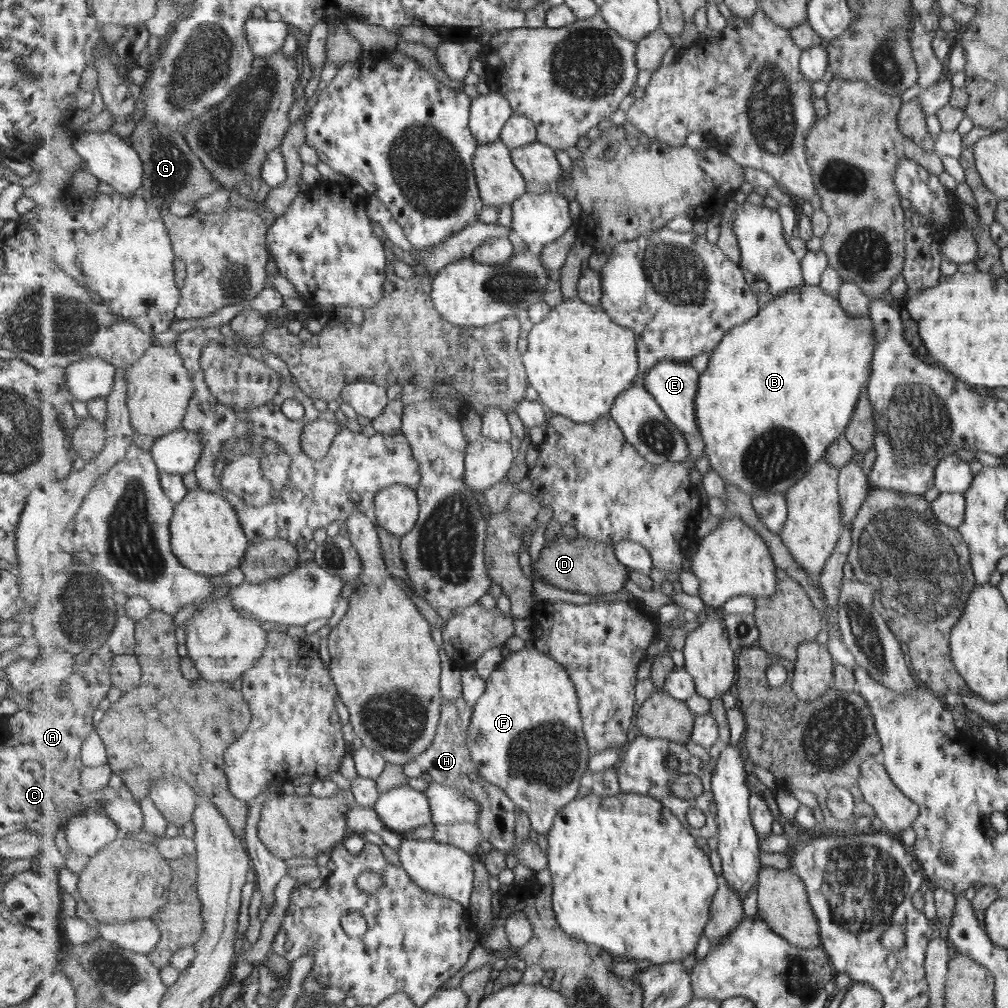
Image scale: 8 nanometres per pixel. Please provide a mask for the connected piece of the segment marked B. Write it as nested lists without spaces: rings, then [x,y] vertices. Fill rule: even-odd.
[[[803,284],[802,287],[795,287],[787,291],[785,295],[769,299],[768,303],[760,309],[759,314],[751,318],[751,321],[732,329],[711,354],[708,367],[701,374],[698,400],[695,403],[697,405],[697,423],[699,423],[699,430],[705,444],[705,455],[709,459],[712,470],[717,472],[724,482],[743,490],[751,498],[753,495],[763,495],[763,493],[784,495],[789,491],[811,471],[817,460],[824,459],[827,450],[838,440],[839,436],[846,432],[850,425],[874,372],[874,357],[878,350],[878,342],[874,333],[874,320],[869,315],[865,315],[864,318],[849,315],[849,312],[841,306],[840,299],[835,295],[825,293],[820,284]]]

